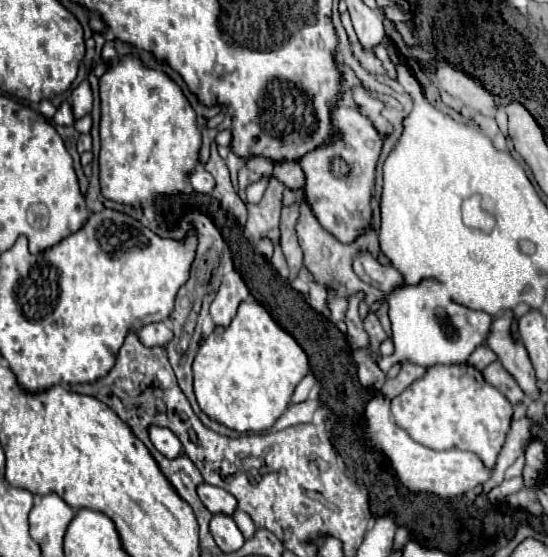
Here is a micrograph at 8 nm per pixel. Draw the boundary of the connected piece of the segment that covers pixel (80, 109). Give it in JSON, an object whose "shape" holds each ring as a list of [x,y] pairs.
{"shape":[[[82,81],[72,91],[72,111],[74,111],[76,119],[80,119],[82,115],[92,111],[92,91],[90,91],[90,83],[88,81]]]}

